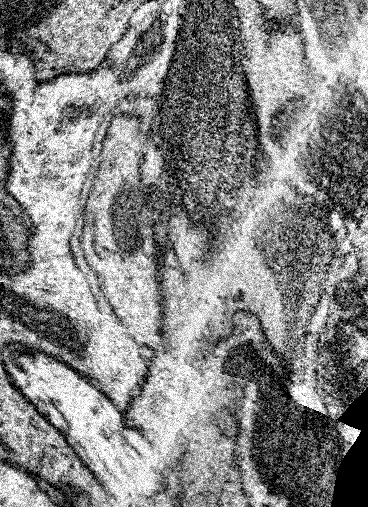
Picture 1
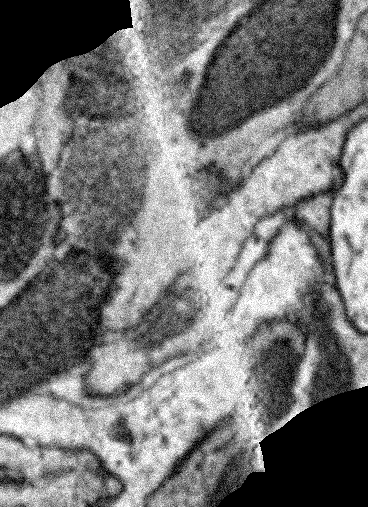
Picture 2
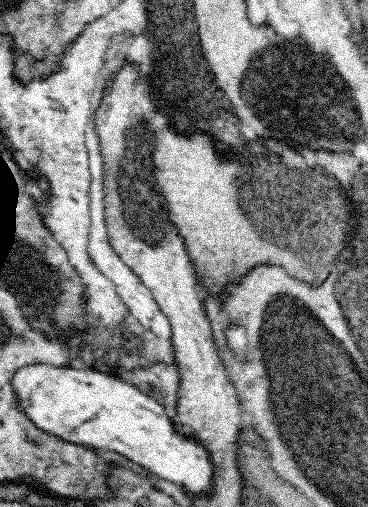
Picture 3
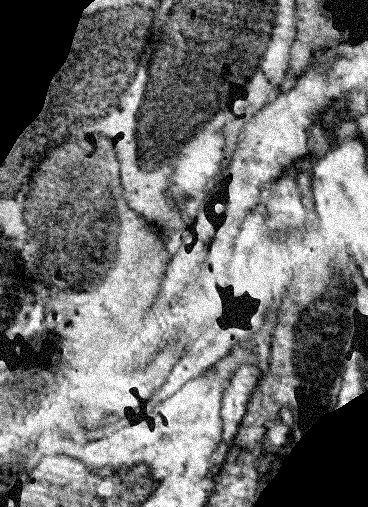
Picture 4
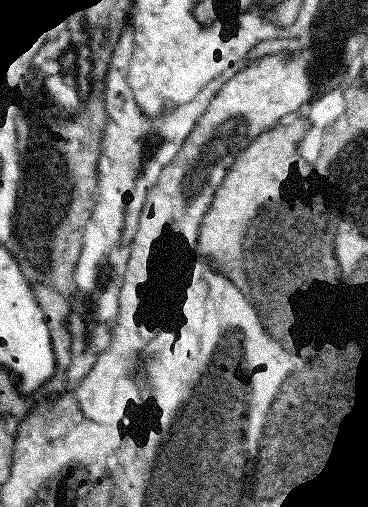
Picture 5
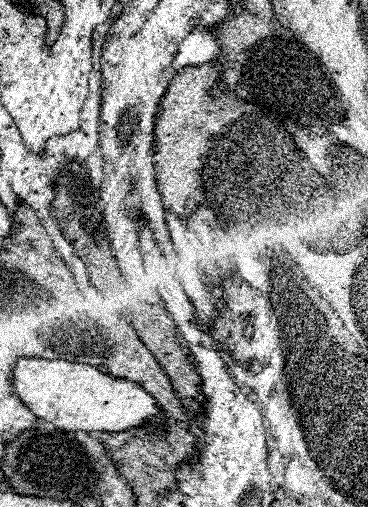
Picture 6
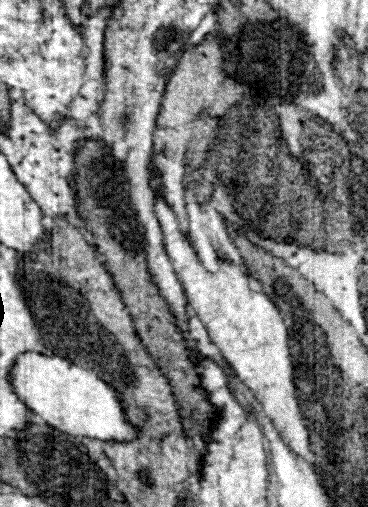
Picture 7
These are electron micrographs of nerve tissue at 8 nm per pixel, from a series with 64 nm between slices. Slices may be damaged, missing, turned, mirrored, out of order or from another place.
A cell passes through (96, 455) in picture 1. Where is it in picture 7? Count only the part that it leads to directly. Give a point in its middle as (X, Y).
(76, 402)

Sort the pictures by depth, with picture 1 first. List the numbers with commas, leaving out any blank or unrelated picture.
1, 2, 3, 4, 5, 6, 7

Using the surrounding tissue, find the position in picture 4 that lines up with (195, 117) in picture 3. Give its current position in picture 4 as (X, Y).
(66, 342)

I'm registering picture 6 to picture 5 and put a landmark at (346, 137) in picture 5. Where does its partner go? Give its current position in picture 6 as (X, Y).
(236, 68)

